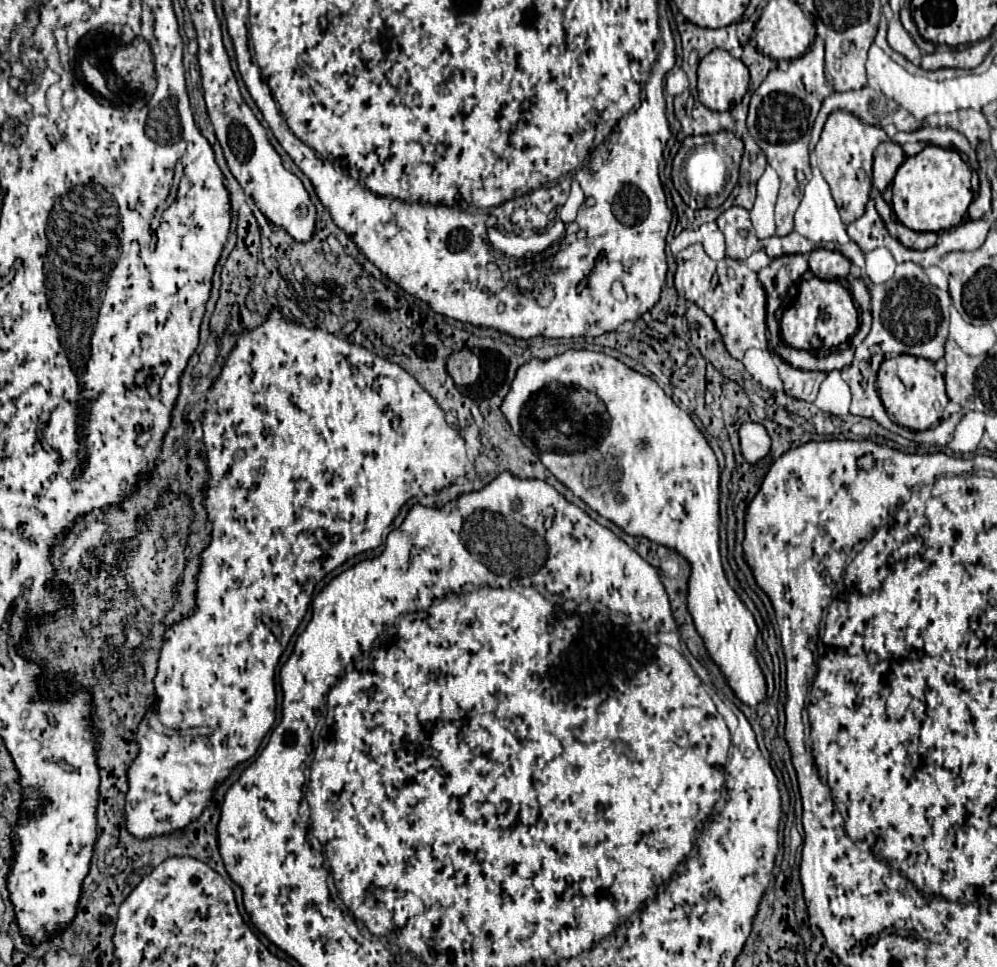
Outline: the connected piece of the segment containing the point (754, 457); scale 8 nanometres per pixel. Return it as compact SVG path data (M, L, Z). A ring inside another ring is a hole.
M744 423L740 427L740 445L744 459L754 465L770 451L770 437L760 423Z

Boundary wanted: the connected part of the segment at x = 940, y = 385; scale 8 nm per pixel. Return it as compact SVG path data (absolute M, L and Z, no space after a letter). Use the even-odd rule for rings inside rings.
M912 355L888 357L882 361L878 371L878 393L888 417L894 423L908 427L912 431L926 431L938 425L942 419L942 411L950 401L946 395L944 377L934 369L934 363Z

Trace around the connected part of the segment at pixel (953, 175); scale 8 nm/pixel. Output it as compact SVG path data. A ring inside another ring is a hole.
M928 145L914 157L906 157L904 165L898 169L892 189L894 199L892 207L900 223L918 233L938 233L950 227L960 225L962 217L972 203L972 187L970 187L970 169L954 149L942 149L936 145Z

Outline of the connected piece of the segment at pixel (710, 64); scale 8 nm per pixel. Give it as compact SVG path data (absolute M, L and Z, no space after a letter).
M714 49L698 65L698 95L710 111L728 111L748 91L748 67L728 51Z

